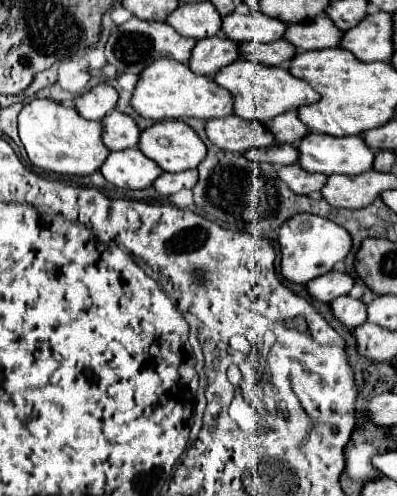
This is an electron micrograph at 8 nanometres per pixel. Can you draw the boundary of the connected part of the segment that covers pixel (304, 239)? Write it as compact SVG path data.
M297 214L289 220L285 220L285 224L279 228L279 246L281 246L281 274L289 280L289 282L297 282L297 284L307 284L309 280L333 270L333 266L339 260L345 260L345 256L349 254L351 246L353 246L353 238L351 234L323 218L323 216L315 216L315 214Z

